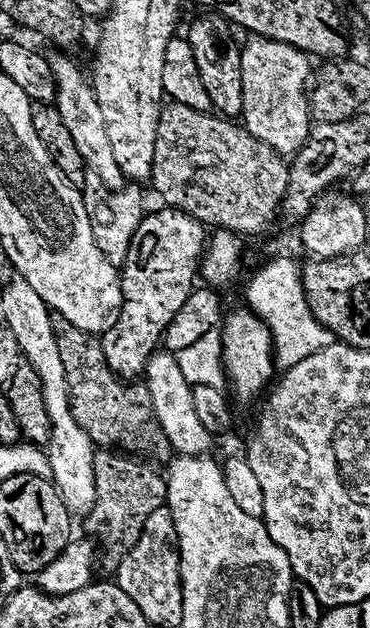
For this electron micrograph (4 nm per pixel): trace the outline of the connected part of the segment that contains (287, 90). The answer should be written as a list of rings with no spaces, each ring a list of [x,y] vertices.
[[[258,36],[248,37],[248,42],[244,41],[241,46],[241,88],[243,89],[243,113],[241,115],[241,122],[244,127],[257,138],[257,140],[264,141],[270,148],[276,150],[279,155],[292,156],[295,155],[299,149],[306,144],[306,138],[311,132],[313,119],[311,116],[311,108],[309,105],[309,83],[313,78],[313,66],[311,70],[312,59],[308,57],[302,50],[298,50],[296,46],[290,46],[284,42],[278,42],[272,38],[261,38]]]

